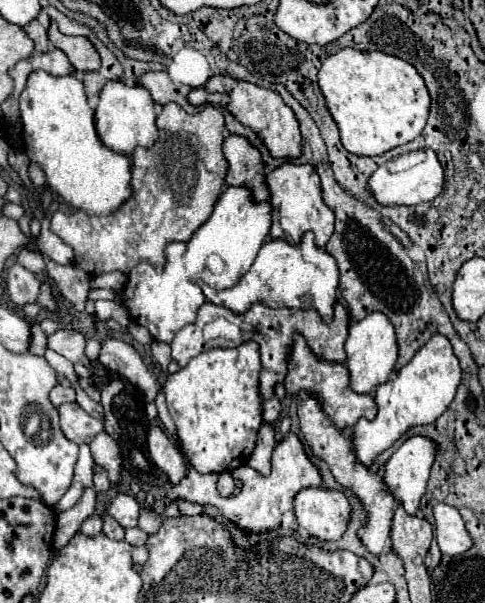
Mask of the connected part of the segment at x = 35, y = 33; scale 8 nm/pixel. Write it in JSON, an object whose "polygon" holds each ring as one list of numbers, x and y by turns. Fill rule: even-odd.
{"polygon":[[33,20,33,22,25,28,25,32,27,32,27,36,33,40,37,54,43,54,43,52,49,52,49,50,51,50,51,48,47,46,47,44,49,44,49,40,47,40,47,30,45,30,37,20]]}

